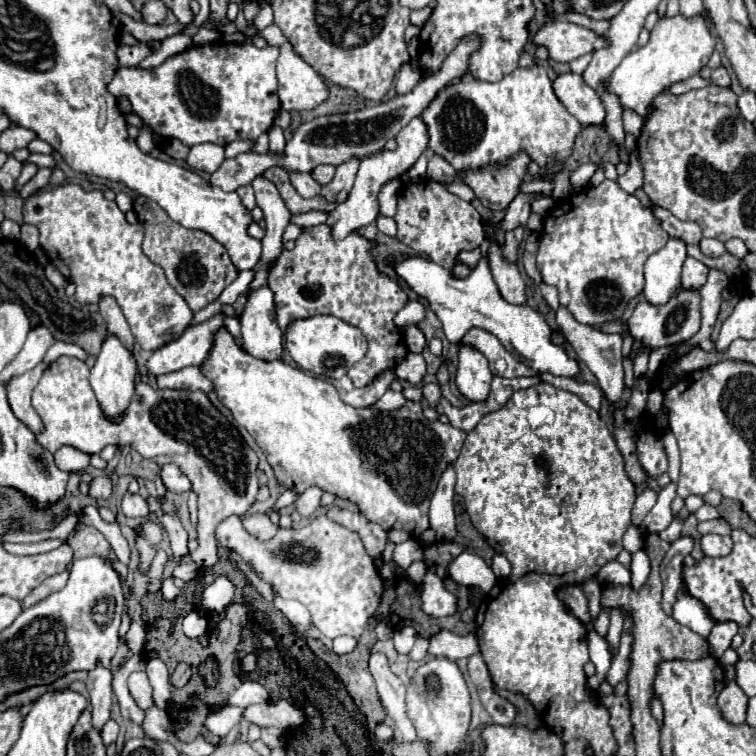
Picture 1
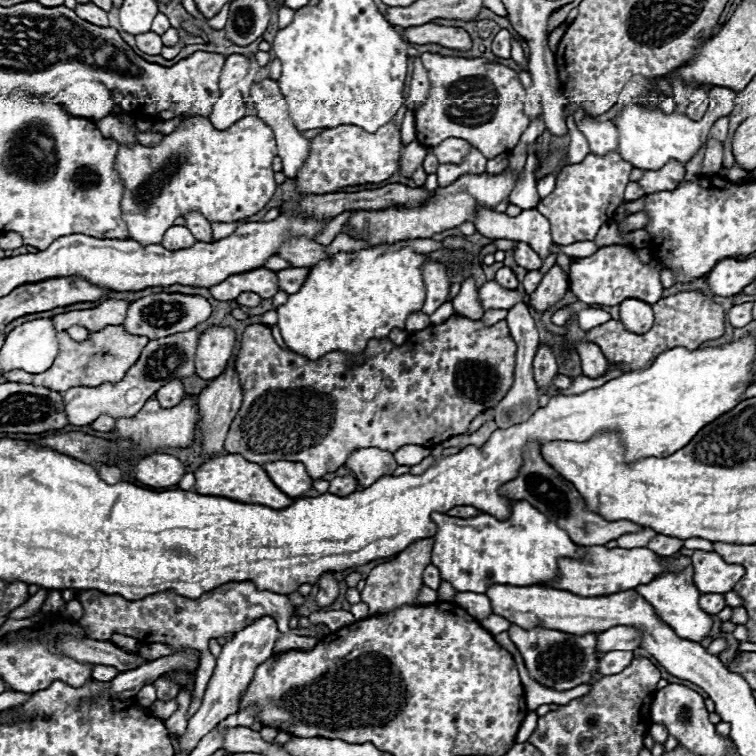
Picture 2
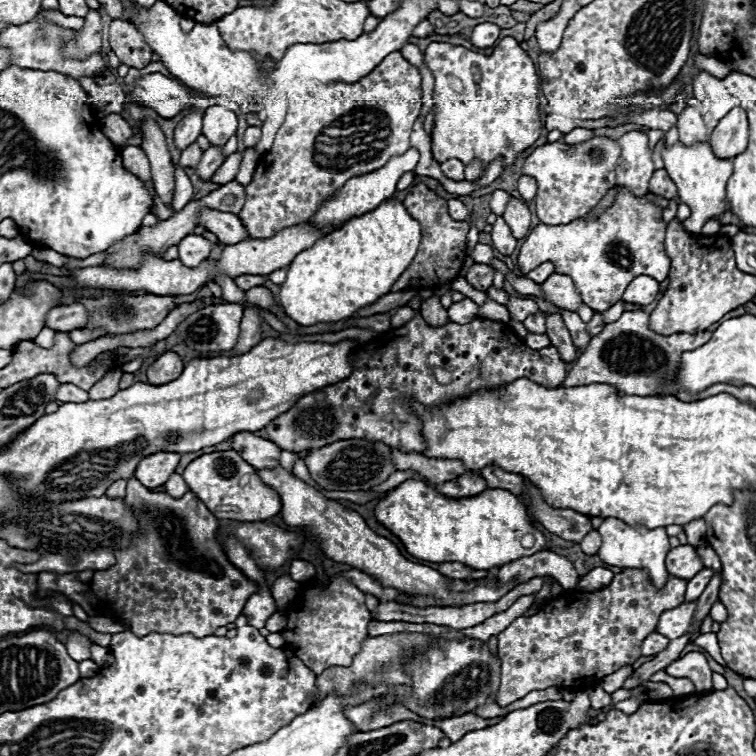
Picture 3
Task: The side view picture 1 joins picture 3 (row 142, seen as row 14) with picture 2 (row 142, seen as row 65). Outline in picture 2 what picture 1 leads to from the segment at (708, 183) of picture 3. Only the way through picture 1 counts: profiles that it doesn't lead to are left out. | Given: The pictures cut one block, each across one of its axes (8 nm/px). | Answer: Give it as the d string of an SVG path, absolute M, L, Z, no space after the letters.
M714 88L710 90L708 96L708 110L704 114L702 120L694 122L684 114L662 114L658 108L656 110L646 110L640 104L626 104L624 110L614 118L616 128L620 132L620 146L618 152L622 154L624 160L628 160L634 168L640 170L656 170L662 168L668 160L676 160L676 162L690 162L698 150L706 144L708 140L708 132L714 124L716 118L720 116L728 116L736 104L736 96L738 92L730 90L730 88Z

